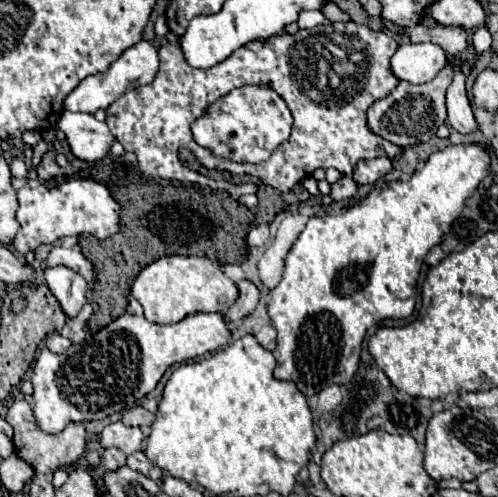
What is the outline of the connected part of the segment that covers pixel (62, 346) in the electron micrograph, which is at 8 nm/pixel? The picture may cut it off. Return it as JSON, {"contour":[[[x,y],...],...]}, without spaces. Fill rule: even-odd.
{"contour":[[[54,332],[54,334],[50,334],[50,336],[48,336],[46,344],[48,344],[48,348],[50,348],[52,352],[64,352],[64,350],[68,350],[68,348],[70,348],[70,344],[72,344],[72,342],[70,342],[68,338],[60,336],[58,332]]]}

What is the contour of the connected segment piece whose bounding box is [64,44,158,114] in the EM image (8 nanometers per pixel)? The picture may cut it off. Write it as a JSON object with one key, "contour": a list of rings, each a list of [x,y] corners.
{"contour":[[[134,44],[128,48],[106,72],[102,74],[92,74],[84,78],[64,100],[64,108],[70,112],[88,112],[94,114],[100,108],[108,108],[112,102],[116,102],[130,86],[144,86],[154,80],[158,72],[158,52],[152,44]]]}

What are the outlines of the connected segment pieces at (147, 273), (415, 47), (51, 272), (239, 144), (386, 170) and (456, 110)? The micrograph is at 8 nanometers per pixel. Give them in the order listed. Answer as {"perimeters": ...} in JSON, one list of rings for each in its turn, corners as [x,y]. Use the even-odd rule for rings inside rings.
{"perimeters":[[[[164,256],[142,268],[132,284],[132,296],[142,304],[144,316],[156,324],[176,324],[198,312],[226,312],[238,298],[236,284],[206,256]]],[[[432,42],[402,44],[392,56],[392,72],[396,78],[424,84],[432,80],[444,66],[448,66],[448,54]]],[[[66,266],[46,268],[44,270],[44,280],[46,280],[50,292],[60,302],[66,316],[68,318],[76,316],[80,312],[82,304],[86,302],[86,294],[88,294],[86,280]]],[[[244,86],[210,104],[208,114],[192,124],[192,134],[200,146],[210,148],[216,156],[236,162],[264,162],[290,136],[290,126],[292,116],[276,92],[266,86]]],[[[386,156],[374,158],[374,160],[362,160],[360,164],[356,164],[356,172],[354,172],[354,180],[358,184],[374,184],[378,178],[390,174],[394,170],[394,162]]],[[[456,70],[454,80],[446,92],[446,106],[448,106],[448,122],[460,134],[470,134],[478,130],[478,122],[474,118],[474,110],[470,106],[466,88],[464,88],[464,74]]]]}

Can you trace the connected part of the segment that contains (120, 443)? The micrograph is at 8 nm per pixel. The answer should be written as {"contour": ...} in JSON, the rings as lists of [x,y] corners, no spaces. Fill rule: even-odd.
{"contour":[[[122,422],[108,424],[100,434],[100,446],[102,448],[116,446],[124,454],[132,454],[132,452],[140,450],[142,440],[144,440],[144,434],[140,432],[140,428],[130,428],[130,426],[124,426]]]}

